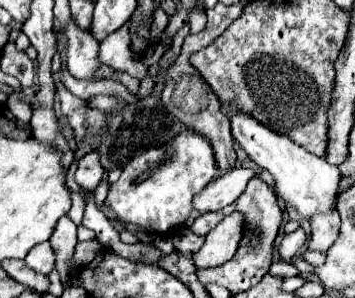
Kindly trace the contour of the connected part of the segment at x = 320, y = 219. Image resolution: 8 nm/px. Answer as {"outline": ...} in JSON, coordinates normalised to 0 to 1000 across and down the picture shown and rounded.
{"outline":[[[893,715],[893,728],[870,728],[876,748],[876,802],[870,836],[921,842],[955,782],[955,721],[938,715]]]}

